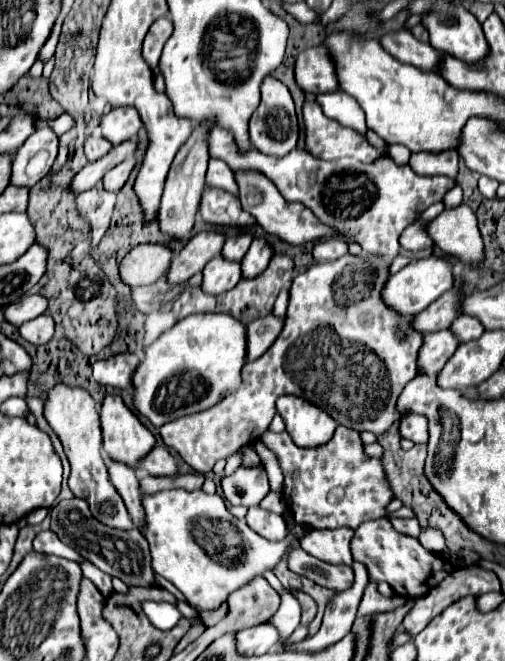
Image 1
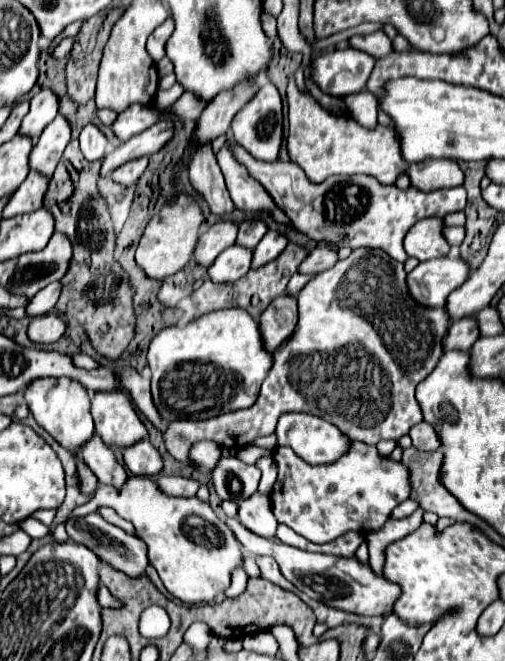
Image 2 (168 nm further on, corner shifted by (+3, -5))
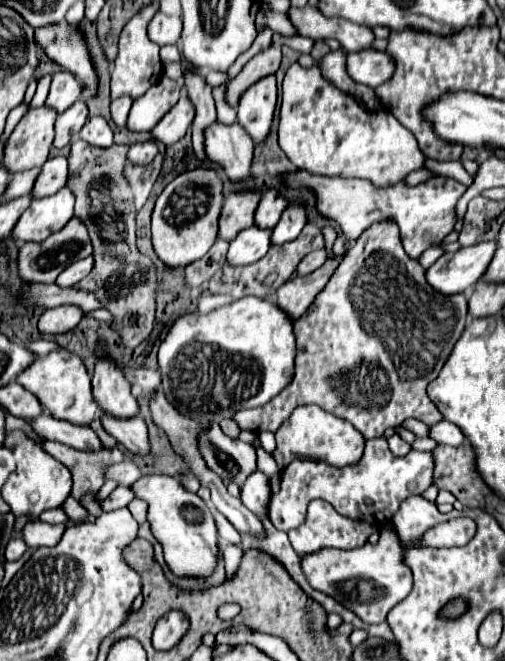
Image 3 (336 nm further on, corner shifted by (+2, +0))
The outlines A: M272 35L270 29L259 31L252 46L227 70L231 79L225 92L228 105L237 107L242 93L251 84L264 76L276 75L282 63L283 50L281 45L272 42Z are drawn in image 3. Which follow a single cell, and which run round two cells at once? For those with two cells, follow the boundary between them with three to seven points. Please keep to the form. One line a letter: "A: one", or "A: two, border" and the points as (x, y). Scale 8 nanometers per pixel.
A: two, border (272, 43), (256, 53), (231, 79)

